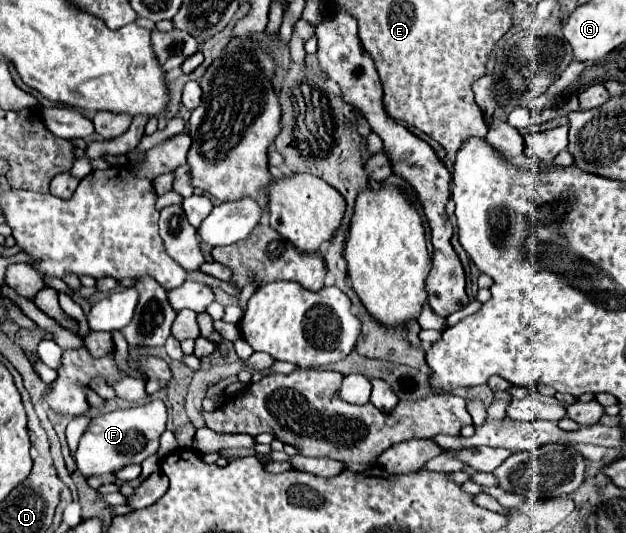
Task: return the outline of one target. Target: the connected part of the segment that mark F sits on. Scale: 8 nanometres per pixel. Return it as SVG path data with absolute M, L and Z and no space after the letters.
M154 399L140 407L110 411L100 417L94 417L74 453L76 465L86 477L116 473L126 465L140 465L146 457L158 451L160 435L164 433L164 429L166 429L166 407L160 399Z

